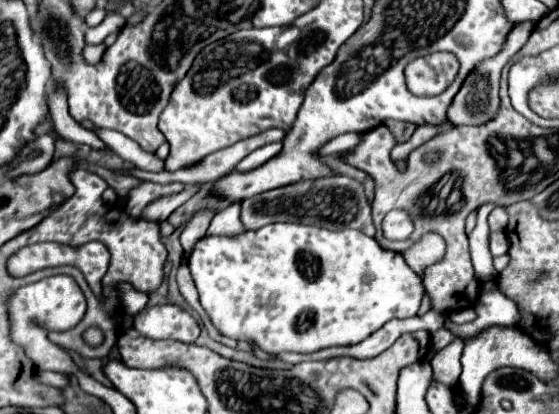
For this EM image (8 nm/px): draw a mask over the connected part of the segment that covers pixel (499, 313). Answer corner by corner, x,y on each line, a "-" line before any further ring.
486,292
478,298
476,306
474,306
478,318
474,322
468,322
468,324
460,324
460,326
454,326
450,324
450,320
446,320
446,328
456,334
456,336
462,336
466,340
472,340
476,338
484,328
492,326
492,324
502,324
502,326
512,326
518,322
520,314
518,314
518,308
512,300
508,300
506,296
502,296
500,292

